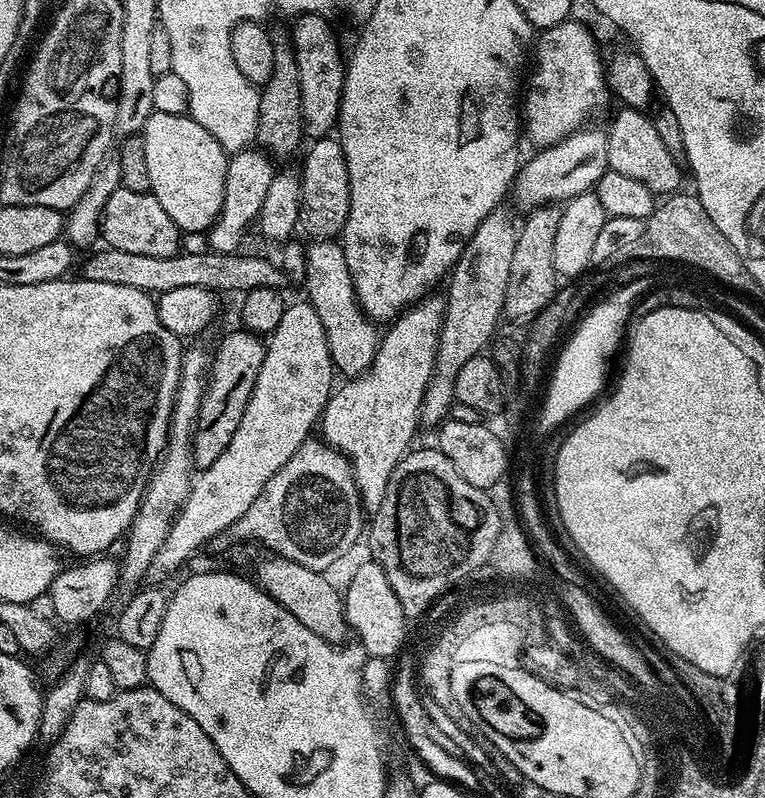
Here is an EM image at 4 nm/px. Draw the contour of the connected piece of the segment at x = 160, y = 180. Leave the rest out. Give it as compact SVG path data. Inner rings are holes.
M155 111L146 122L142 135L152 195L162 202L162 210L170 214L181 233L207 233L220 213L226 190L230 156L225 145L220 144L206 126L198 126L198 122L187 114Z

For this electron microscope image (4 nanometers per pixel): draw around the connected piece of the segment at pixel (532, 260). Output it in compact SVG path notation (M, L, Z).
M559 203L543 204L531 209L525 215L528 217L524 225L519 225L514 242L514 259L510 262L510 278L506 278L506 298L502 313L509 325L527 325L556 296L558 277L554 266L554 237L563 213Z

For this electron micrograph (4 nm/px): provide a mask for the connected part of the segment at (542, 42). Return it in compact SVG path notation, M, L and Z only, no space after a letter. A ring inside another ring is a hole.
M569 18L563 24L553 28L543 29L534 44L534 60L532 77L528 80L528 89L522 92L522 128L536 146L557 144L565 140L571 132L587 125L588 120L604 103L610 99L610 91L605 76L605 61L600 60L600 52L596 49L596 40L588 28L575 24L575 19Z

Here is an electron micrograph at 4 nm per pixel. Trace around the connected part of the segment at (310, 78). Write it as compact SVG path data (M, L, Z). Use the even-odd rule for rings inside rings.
M301 12L291 21L290 27L290 43L296 54L298 82L302 90L304 135L312 142L327 137L337 127L344 89L346 60L343 55L340 57L340 44L328 20L327 15L318 12Z

